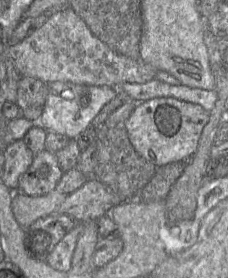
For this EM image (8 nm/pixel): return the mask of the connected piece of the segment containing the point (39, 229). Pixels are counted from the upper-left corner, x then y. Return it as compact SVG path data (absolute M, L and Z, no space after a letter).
M64 214L39 218L25 229L25 246L36 260L46 261L55 246L78 222Z

